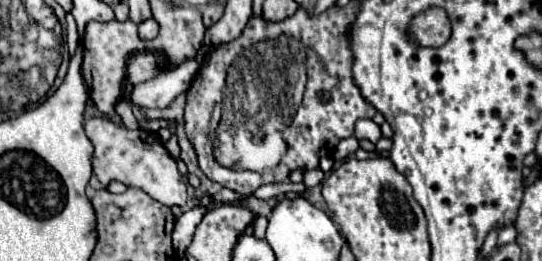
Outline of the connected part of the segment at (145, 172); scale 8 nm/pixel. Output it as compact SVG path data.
M96 116L84 124L88 140L94 144L94 158L92 158L92 178L90 186L100 190L106 188L112 180L124 182L126 186L140 188L150 194L154 200L172 206L186 206L186 184L176 168L176 162L160 142L156 134L148 134L144 130L128 130L124 126L114 124L106 116Z

